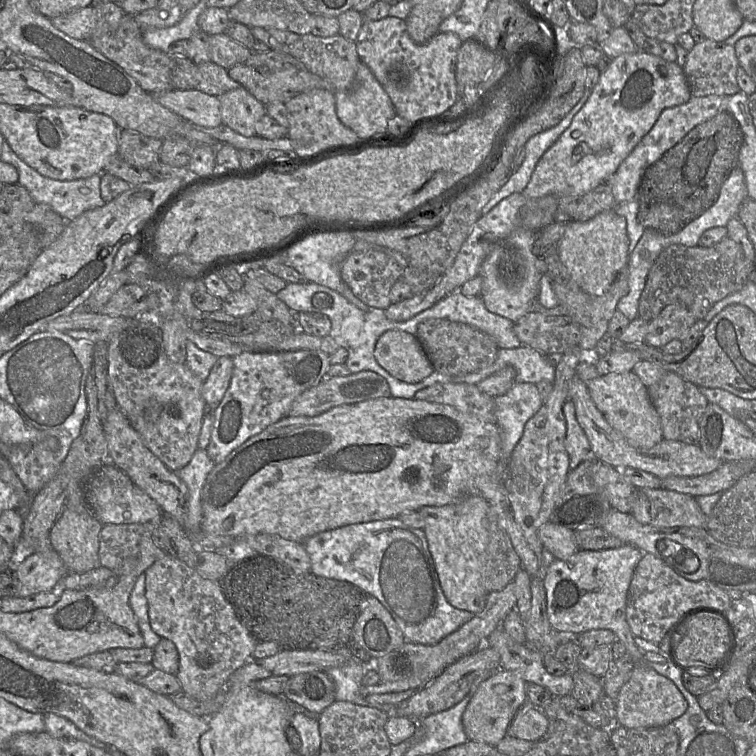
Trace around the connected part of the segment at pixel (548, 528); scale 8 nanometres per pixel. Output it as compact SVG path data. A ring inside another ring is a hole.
M551 522L543 524L538 530L544 548L559 560L568 560L579 550L574 535L575 531Z

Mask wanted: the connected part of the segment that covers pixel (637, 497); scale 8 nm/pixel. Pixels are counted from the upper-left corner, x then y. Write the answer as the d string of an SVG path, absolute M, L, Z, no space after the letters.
M636 488L630 511L637 521L655 527L698 527L707 529L708 515L702 512L694 496L664 488Z

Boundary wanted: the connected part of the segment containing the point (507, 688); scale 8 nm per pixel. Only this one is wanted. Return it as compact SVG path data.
M503 669L493 672L488 679L482 681L462 716L467 738L495 747L507 735L516 713L527 703L526 684L518 674Z

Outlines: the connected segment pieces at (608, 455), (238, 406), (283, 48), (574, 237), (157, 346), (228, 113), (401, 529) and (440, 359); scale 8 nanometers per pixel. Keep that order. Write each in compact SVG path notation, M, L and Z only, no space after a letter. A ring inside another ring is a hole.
M576 375L570 381L568 396L575 405L577 421L588 438L591 450L590 456L617 469L639 469L662 479L668 476L691 477L708 474L723 463L723 461L707 455L698 444L662 439L650 449L633 447L621 433L605 420L593 402L586 383Z
M320 350L245 351L234 356L230 384L220 404L214 409L211 439L206 447L214 463L221 463L249 438L288 416L296 398L327 377L331 366L330 356Z
M250 27L255 40L261 41L270 50L288 54L299 60L312 73L328 80L331 91L343 91L350 87L360 64L355 41L350 41L337 34L330 37L319 37L313 34L299 35L275 28Z
M610 210L587 221L569 221L558 244L558 256L570 277L583 291L597 296L605 294L628 264L629 237L626 219Z
M136 318L125 325L107 342L108 373L117 400L118 408L139 433L148 449L171 471L186 466L198 449L198 440L207 412L202 396L204 382L199 379L187 364L172 362L165 353L160 327L149 321Z
M241 85L218 98L222 124L243 136L255 136L255 125L265 114L265 105Z
M400 518L342 526L315 534L302 544L309 555L311 572L314 575L347 581L366 595L377 598L398 624L406 642L437 644L475 616L472 612L453 607L447 601L436 574L424 530L410 527Z
M427 319L418 325L416 337L429 358L434 371L457 376L477 372L491 366L497 355L498 346L482 331L464 323L446 319Z

